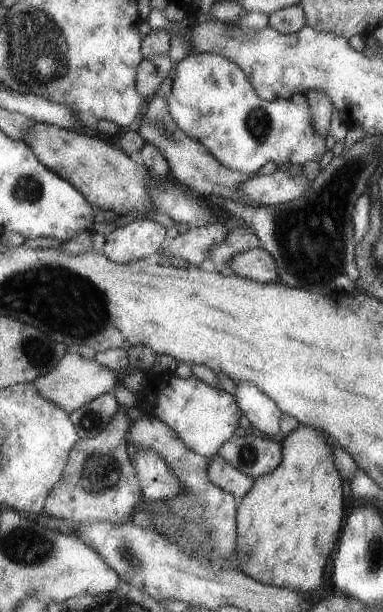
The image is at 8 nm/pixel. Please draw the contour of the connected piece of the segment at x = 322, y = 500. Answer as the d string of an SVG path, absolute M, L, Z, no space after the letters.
M300 424L299 428L295 428L281 443L281 446L283 446L283 450L281 450L283 458L281 458L281 464L277 466L277 469L271 472L271 474L255 479L253 488L243 496L243 499L238 501L236 517L236 566L245 575L249 575L250 578L267 585L287 588L301 593L311 592L322 585L325 566L327 566L327 560L329 560L333 548L335 548L335 545L339 541L343 527L343 516L345 516L344 511L346 510L346 505L343 503L343 490L341 490L343 488L343 480L334 464L331 444L332 441L327 440L321 434L321 431L311 426Z

